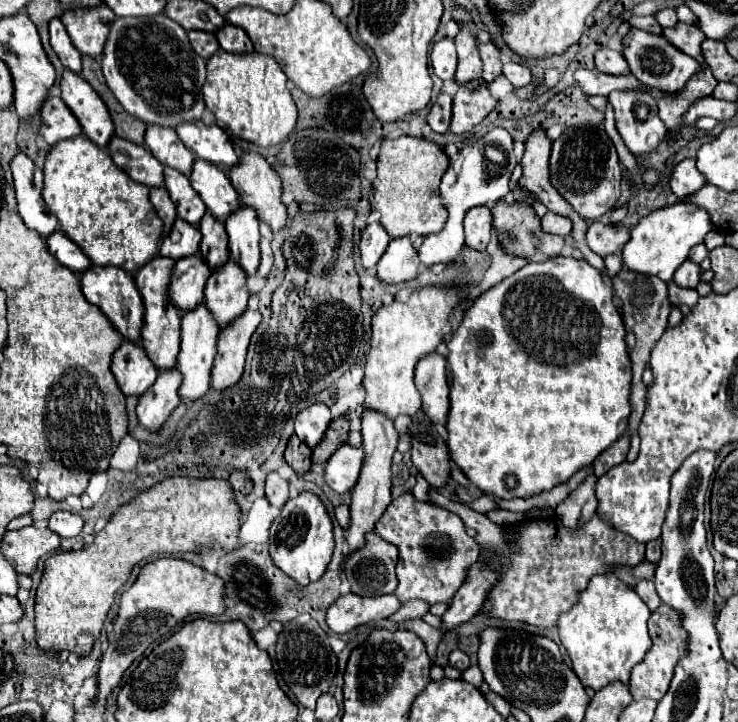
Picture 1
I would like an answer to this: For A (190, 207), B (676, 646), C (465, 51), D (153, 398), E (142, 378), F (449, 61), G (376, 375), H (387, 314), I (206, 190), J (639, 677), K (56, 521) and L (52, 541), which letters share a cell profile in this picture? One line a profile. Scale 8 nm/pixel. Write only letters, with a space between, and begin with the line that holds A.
A
B J
C
D
E
F
G H
I
K
L

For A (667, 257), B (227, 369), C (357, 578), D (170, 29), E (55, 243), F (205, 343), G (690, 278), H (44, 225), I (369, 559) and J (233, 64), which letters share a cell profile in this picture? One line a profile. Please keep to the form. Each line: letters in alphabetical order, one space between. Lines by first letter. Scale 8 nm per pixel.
A
B
C I
D
E
F
G
H
J

